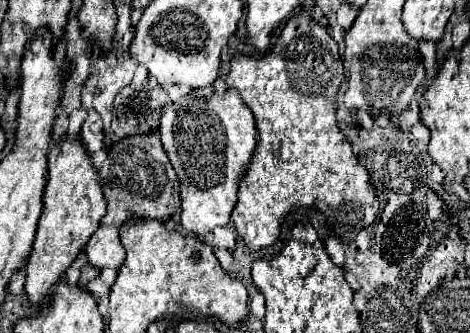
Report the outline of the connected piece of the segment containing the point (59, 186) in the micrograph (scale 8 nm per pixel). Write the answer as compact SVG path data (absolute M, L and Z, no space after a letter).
M62 139L58 145L54 145L50 149L50 153L48 153L48 177L46 177L46 187L44 187L42 199L44 199L44 207L42 207L42 215L38 221L32 253L30 253L28 263L26 263L26 283L24 283L28 301L32 305L40 305L42 299L46 299L46 295L60 281L60 277L66 273L70 263L76 261L78 253L84 249L88 239L94 235L96 227L100 225L100 221L106 213L106 199L104 199L102 189L100 189L98 173L94 171L92 159L84 151L84 145L80 139L76 139L76 141Z

